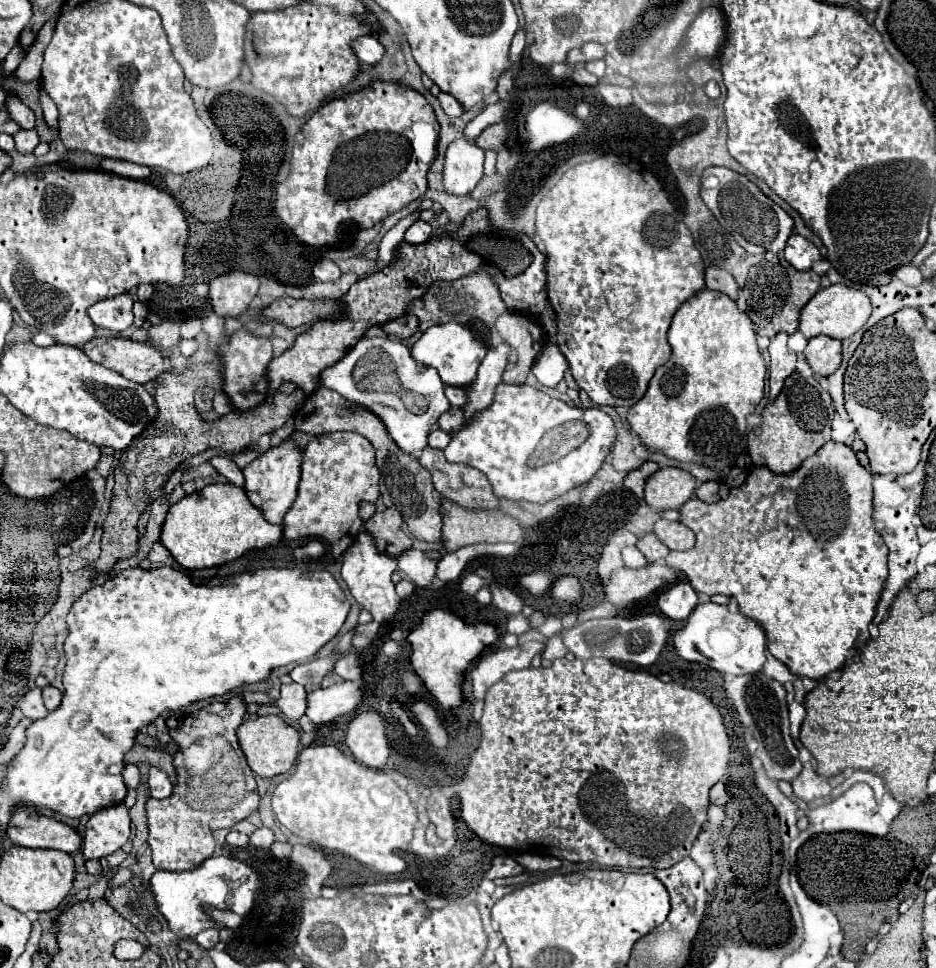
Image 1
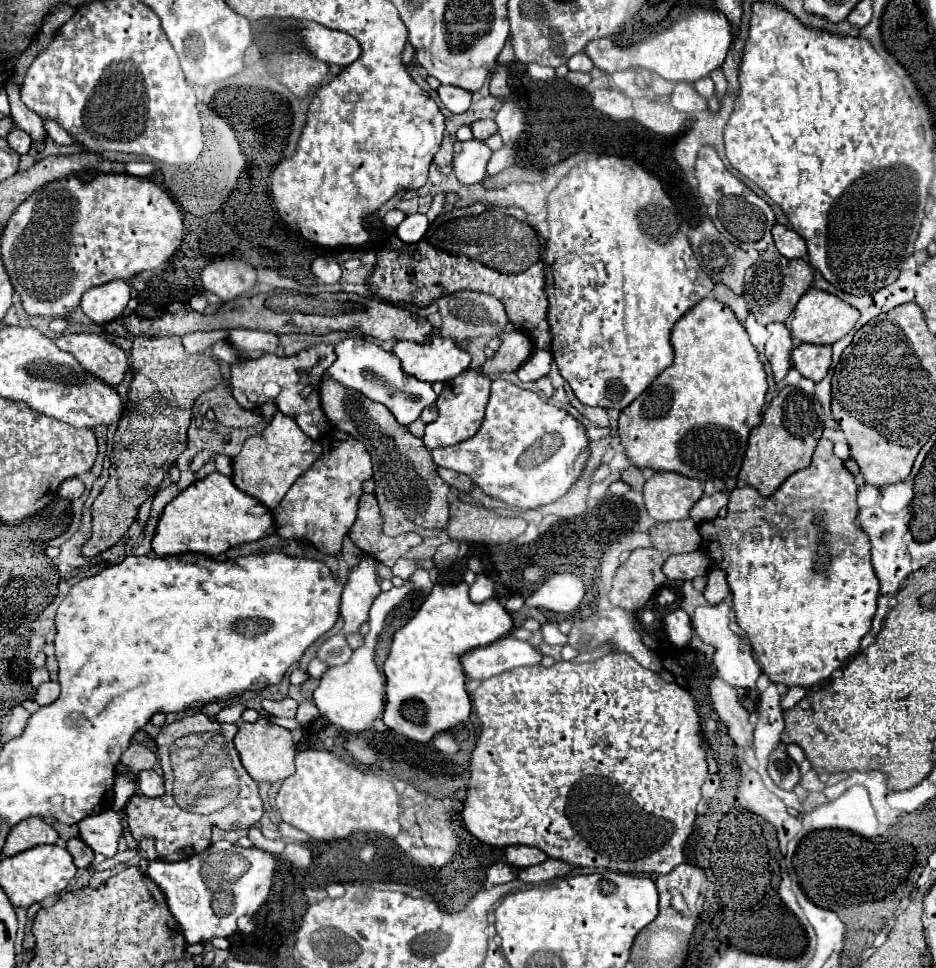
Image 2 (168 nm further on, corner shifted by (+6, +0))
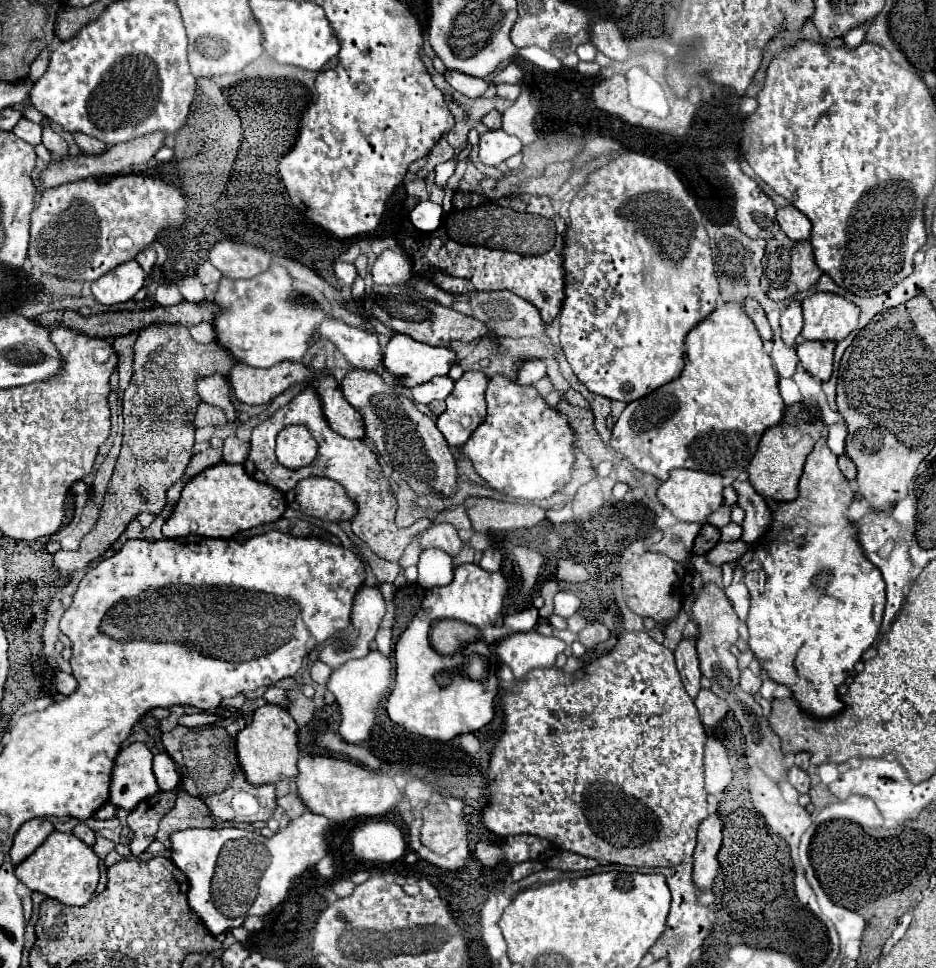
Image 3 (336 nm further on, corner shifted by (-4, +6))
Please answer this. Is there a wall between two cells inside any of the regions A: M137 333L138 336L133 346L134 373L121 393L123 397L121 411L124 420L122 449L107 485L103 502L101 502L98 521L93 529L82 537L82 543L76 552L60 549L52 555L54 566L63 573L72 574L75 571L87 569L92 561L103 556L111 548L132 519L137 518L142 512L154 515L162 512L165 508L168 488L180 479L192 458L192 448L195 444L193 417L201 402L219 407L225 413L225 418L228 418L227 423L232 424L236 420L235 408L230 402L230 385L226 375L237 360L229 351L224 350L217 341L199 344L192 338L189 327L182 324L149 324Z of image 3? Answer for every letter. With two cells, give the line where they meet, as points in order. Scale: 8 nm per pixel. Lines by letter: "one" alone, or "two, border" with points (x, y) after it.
A: two, border (225, 376), (214, 372), (200, 376), (196, 380), (195, 393), (201, 401)

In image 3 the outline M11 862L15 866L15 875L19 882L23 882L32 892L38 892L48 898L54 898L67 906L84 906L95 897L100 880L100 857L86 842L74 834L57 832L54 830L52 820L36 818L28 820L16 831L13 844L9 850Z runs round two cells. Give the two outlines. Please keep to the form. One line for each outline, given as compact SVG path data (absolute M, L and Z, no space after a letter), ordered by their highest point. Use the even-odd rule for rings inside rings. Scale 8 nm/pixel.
M36 818L22 824L16 831L9 850L9 856L14 866L18 866L30 854L33 854L52 832L55 832L52 820L47 818Z
M52 832L21 864L15 866L15 875L32 892L54 898L67 906L84 906L95 897L100 880L100 857L86 842L64 832Z

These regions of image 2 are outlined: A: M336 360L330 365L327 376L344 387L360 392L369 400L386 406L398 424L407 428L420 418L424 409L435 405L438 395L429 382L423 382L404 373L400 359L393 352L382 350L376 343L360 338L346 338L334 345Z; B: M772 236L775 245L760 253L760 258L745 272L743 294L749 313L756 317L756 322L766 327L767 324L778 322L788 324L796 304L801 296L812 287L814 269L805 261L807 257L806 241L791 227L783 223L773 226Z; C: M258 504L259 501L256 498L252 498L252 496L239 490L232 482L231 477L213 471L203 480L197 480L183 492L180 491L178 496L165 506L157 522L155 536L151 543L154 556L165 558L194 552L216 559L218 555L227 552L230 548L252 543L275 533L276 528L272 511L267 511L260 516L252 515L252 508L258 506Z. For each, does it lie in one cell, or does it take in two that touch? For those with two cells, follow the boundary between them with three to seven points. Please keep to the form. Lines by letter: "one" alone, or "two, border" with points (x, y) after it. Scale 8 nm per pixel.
A: one
B: two, border (775, 244), (777, 251), (788, 259), (804, 259)
C: one

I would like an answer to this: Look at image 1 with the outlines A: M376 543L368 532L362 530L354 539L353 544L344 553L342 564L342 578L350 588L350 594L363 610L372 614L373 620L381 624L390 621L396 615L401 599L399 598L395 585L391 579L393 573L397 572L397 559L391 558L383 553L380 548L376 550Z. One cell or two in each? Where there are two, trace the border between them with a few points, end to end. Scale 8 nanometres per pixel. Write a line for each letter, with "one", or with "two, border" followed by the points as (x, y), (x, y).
A: one

